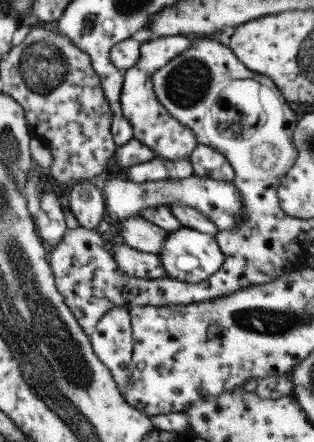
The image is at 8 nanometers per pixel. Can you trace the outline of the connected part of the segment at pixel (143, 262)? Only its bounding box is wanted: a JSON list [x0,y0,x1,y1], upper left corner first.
[112,242,167,279]

